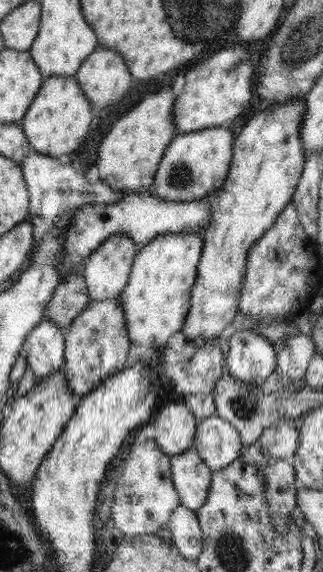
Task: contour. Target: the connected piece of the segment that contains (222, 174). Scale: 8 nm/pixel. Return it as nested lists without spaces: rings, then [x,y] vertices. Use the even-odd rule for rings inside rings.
[[[228,125],[203,128],[193,132],[179,132],[167,145],[166,154],[153,180],[153,191],[161,201],[193,202],[211,198],[223,188],[233,158],[233,133]]]

